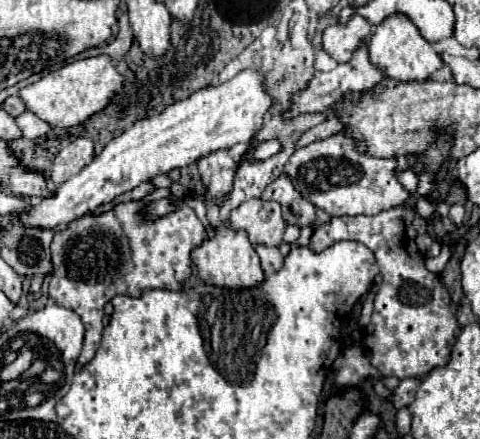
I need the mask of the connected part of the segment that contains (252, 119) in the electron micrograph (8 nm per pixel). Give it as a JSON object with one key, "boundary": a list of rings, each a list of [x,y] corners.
{"boundary":[[[244,69],[234,79],[204,87],[184,101],[168,105],[162,113],[136,121],[122,135],[114,137],[100,155],[92,159],[78,175],[56,187],[54,195],[40,199],[24,215],[18,217],[22,227],[62,229],[66,223],[82,217],[118,195],[132,191],[142,181],[166,175],[172,169],[188,167],[204,155],[218,149],[230,149],[236,143],[248,143],[252,133],[262,125],[262,117],[272,105],[264,87],[264,77],[258,71]]]}

